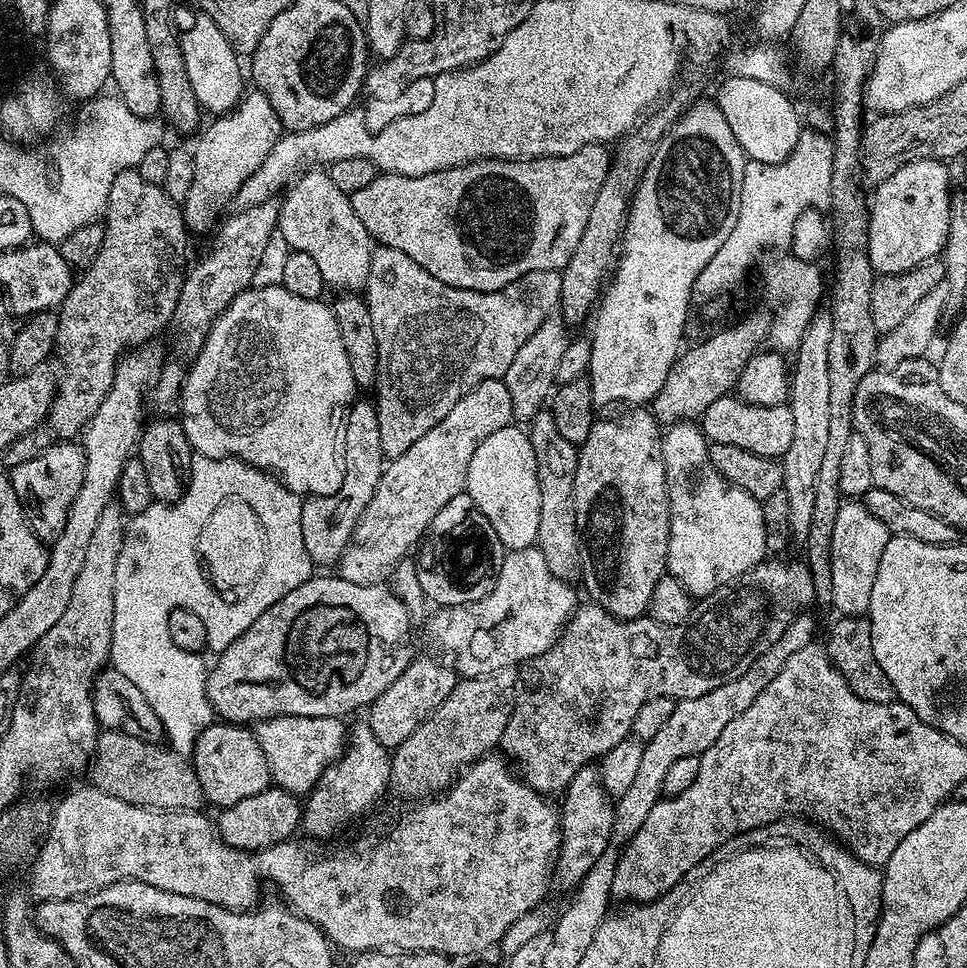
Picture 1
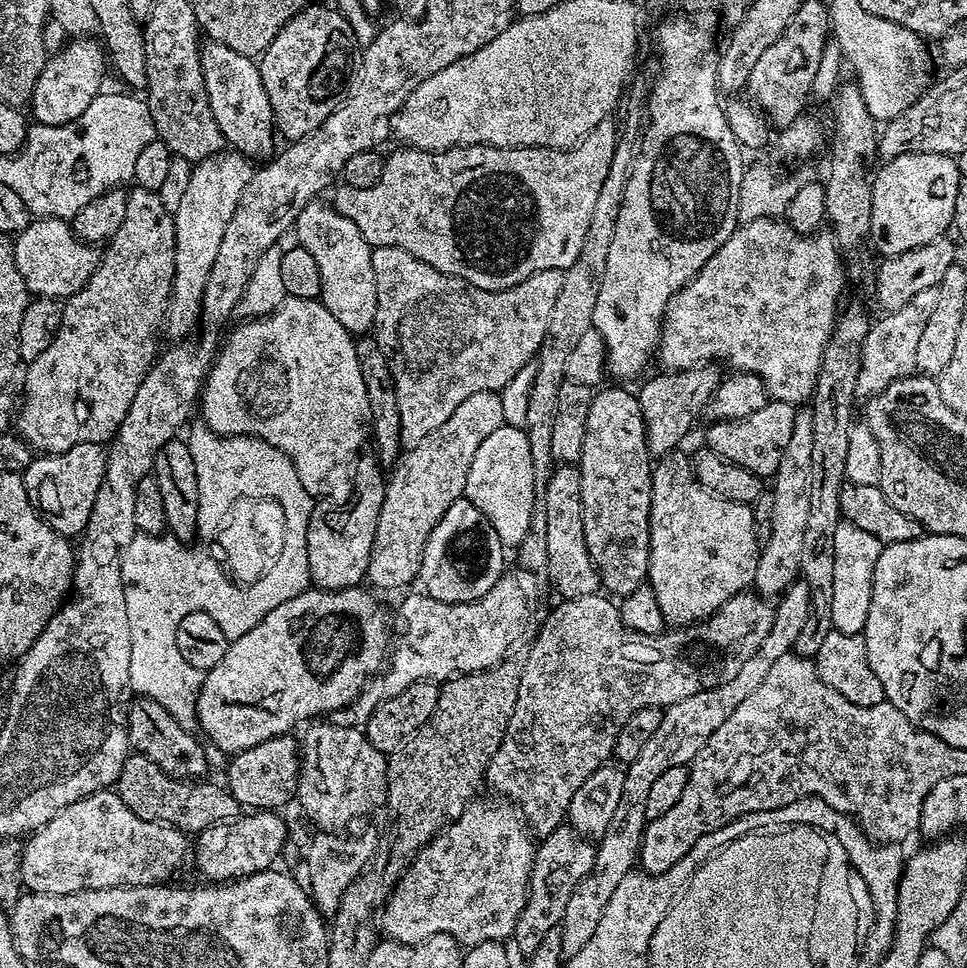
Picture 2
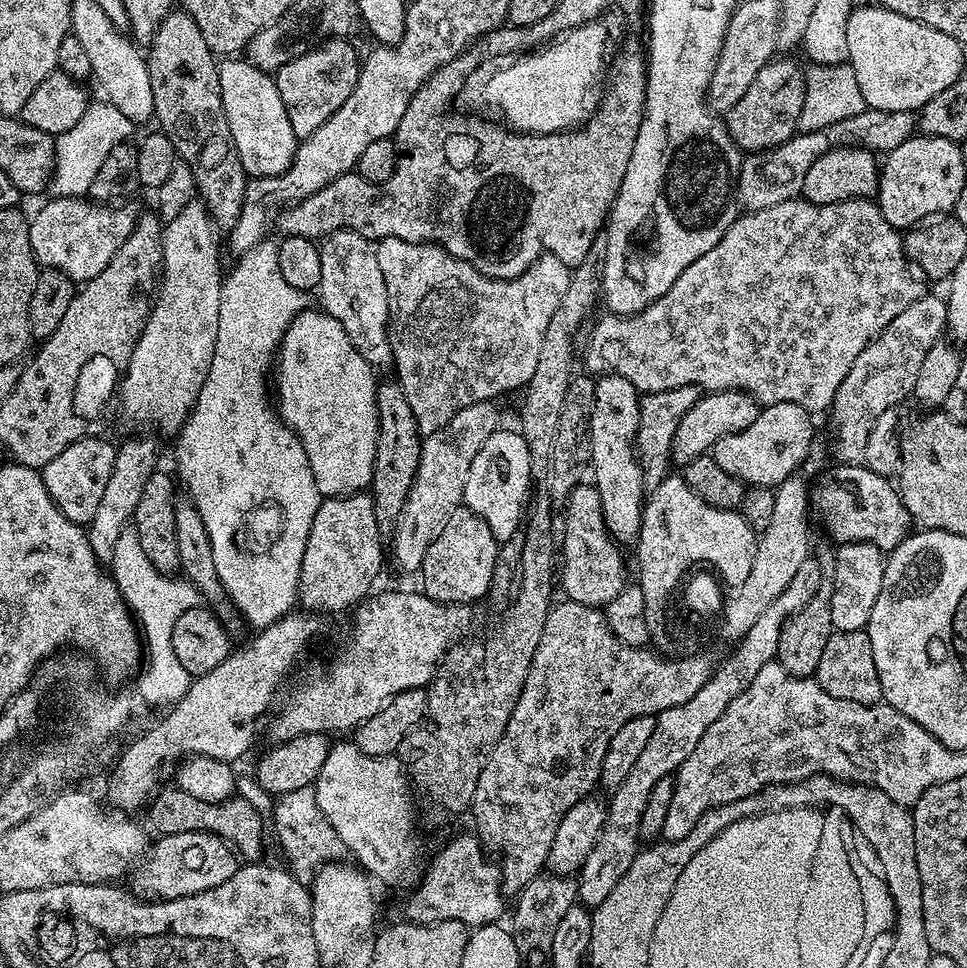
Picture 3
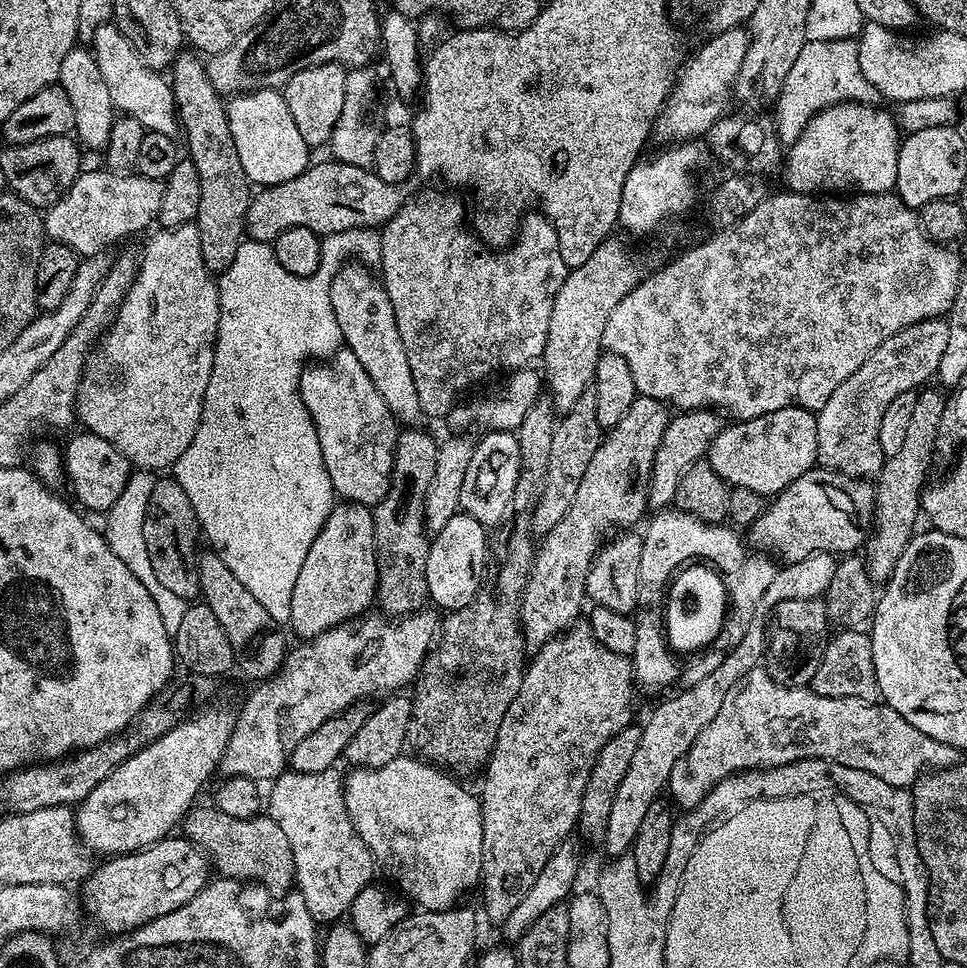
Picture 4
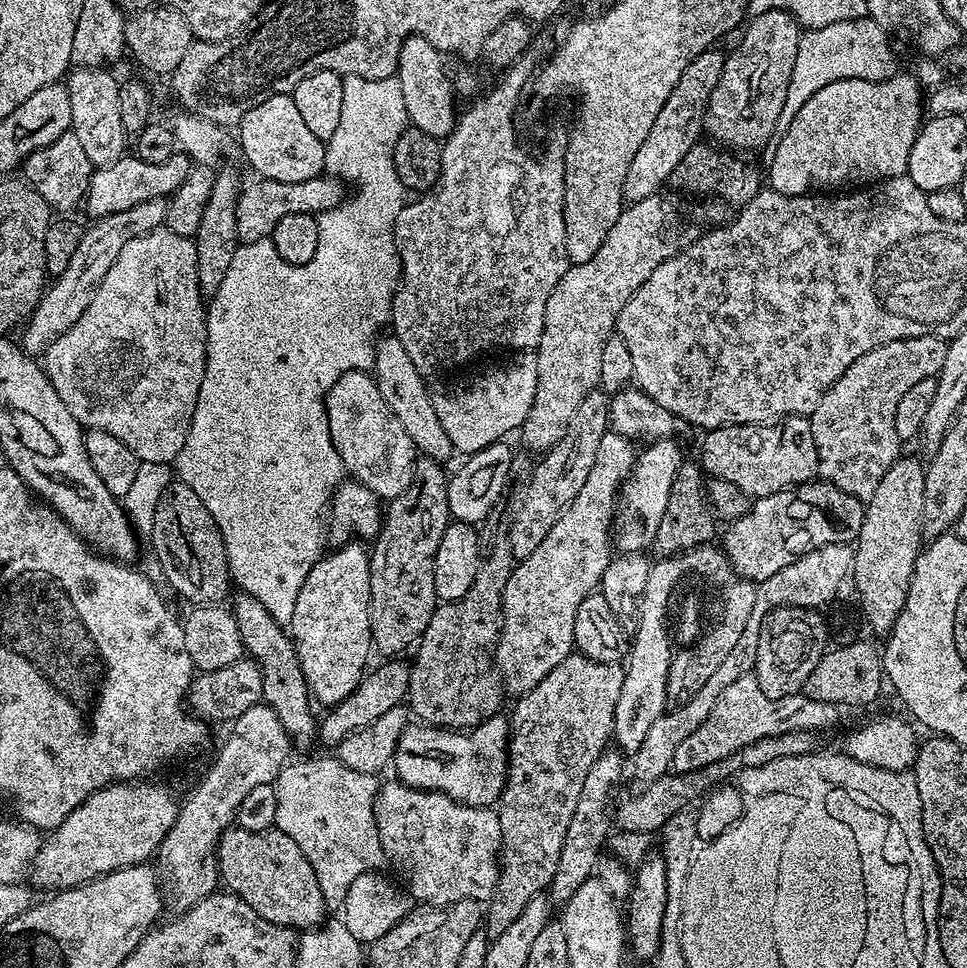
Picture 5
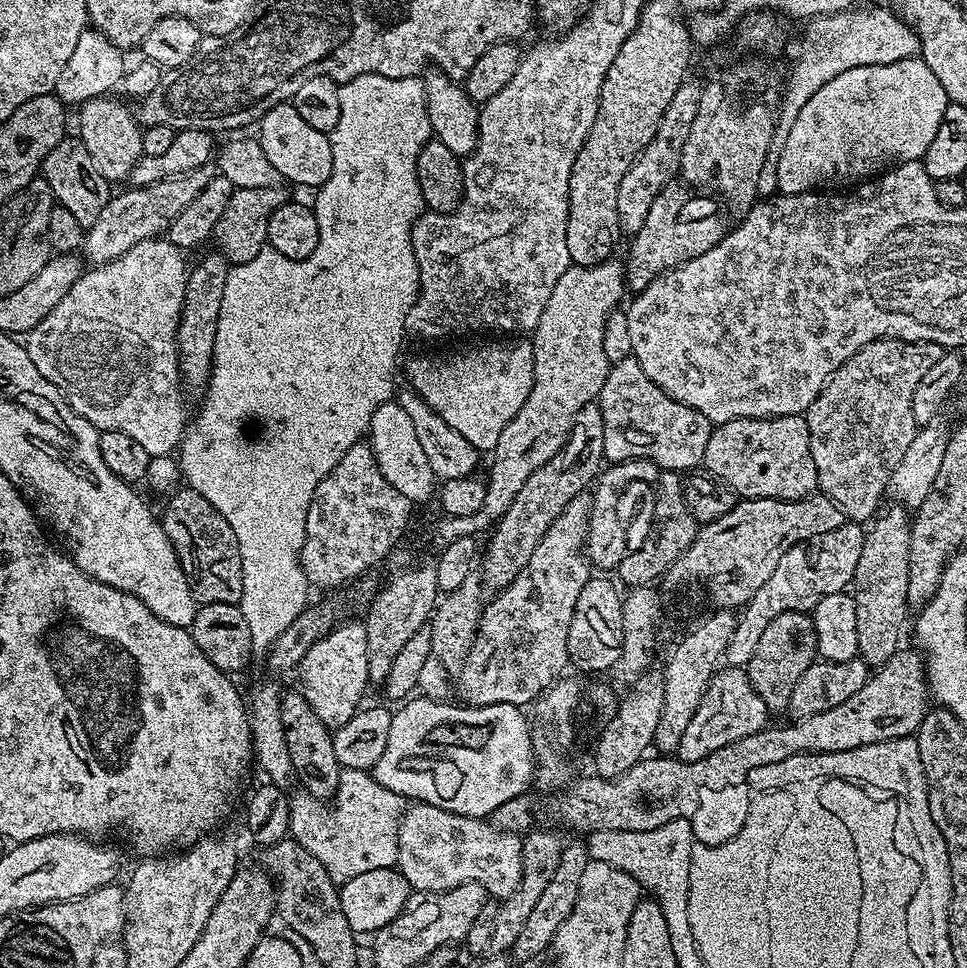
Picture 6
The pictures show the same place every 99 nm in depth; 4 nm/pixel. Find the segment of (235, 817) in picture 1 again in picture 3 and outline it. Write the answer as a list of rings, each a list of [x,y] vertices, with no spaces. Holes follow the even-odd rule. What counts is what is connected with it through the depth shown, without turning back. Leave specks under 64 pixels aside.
[[[209,832],[160,836],[131,873],[131,891],[146,900],[177,900],[222,886],[242,866],[232,845]]]

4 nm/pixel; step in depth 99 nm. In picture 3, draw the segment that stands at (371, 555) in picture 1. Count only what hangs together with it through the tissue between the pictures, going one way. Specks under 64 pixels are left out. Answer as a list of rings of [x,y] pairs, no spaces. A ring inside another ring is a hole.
[[[492,402],[466,406],[458,410],[458,414],[454,414],[454,418],[442,426],[442,430],[434,430],[434,434],[423,437],[418,470],[406,494],[402,514],[390,533],[390,560],[402,571],[419,573],[423,569],[426,550],[430,550],[434,538],[442,534],[442,526],[446,526],[450,514],[454,514],[454,510],[463,505],[470,462],[474,462],[474,454],[482,450],[486,438],[497,431],[496,406]]]

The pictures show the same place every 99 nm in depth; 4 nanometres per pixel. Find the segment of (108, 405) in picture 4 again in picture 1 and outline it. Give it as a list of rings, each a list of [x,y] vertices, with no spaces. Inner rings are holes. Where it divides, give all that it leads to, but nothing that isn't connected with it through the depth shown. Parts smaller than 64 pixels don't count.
[[[259,90],[245,91],[232,111],[217,115],[213,120],[216,121],[195,137],[196,148],[191,149],[194,182],[190,185],[190,194],[186,194],[182,201],[182,207],[184,224],[192,234],[211,233],[217,227],[224,203],[227,200],[229,203],[242,182],[246,182],[246,178],[250,178],[250,174],[254,174],[254,170],[258,170],[258,166],[266,162],[266,154],[274,150],[282,135],[280,119],[278,114],[274,114],[274,106],[270,106],[270,98],[266,98],[266,94]]]

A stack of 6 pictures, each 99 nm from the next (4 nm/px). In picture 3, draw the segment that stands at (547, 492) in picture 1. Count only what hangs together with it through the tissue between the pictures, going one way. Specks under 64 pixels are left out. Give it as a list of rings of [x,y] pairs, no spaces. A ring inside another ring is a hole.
[[[582,482],[568,495],[564,508],[564,537],[558,540],[558,584],[564,587],[564,596],[569,600],[600,608],[608,604],[626,586],[624,580],[624,556],[608,529],[604,527],[604,515],[595,483]]]

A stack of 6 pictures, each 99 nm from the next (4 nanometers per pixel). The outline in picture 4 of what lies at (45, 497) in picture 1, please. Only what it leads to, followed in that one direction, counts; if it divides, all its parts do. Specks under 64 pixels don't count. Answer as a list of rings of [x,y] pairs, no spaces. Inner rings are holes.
[[[80,430],[77,436],[69,438],[68,445],[63,445],[62,459],[67,483],[72,483],[72,492],[80,499],[81,509],[89,508],[92,512],[104,514],[121,503],[120,495],[133,474],[134,466],[124,457],[122,450],[106,442],[106,438]]]

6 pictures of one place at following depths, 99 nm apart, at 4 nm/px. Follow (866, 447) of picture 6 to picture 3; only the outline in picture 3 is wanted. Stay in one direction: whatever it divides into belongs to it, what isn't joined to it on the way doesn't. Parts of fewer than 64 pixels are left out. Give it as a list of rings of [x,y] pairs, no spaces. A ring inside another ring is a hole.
[[[925,294],[916,300],[878,338],[854,358],[850,374],[842,378],[842,386],[832,399],[832,452],[841,464],[861,463],[866,454],[866,438],[870,436],[870,426],[888,408],[896,408],[899,400],[913,395],[918,373],[922,367],[930,346],[941,341],[947,326],[947,299],[943,295]]]

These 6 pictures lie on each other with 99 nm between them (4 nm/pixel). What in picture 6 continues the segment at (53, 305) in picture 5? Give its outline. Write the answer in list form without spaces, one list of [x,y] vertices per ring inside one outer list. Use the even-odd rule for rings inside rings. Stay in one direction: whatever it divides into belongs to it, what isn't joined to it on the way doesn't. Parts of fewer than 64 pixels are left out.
[[[211,163],[204,164],[198,170],[190,170],[181,176],[170,176],[166,180],[159,180],[150,186],[129,187],[129,192],[120,192],[109,199],[106,210],[98,214],[98,222],[94,222],[84,233],[82,256],[89,265],[103,266],[111,260],[117,260],[130,246],[143,240],[154,240],[163,237],[168,227],[194,202],[197,194],[206,187],[210,178],[218,172]]]

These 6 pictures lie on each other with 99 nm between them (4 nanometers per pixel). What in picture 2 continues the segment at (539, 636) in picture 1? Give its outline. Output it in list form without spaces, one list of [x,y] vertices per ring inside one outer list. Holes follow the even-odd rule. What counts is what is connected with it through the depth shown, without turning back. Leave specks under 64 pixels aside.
[[[511,574],[501,576],[498,582],[494,582],[494,586],[490,586],[490,590],[486,590],[486,594],[482,594],[482,598],[472,604],[447,604],[438,602],[438,598],[430,598],[426,594],[419,595],[408,596],[400,604],[400,621],[397,624],[395,621],[394,643],[390,648],[390,666],[373,676],[346,707],[331,713],[331,723],[347,728],[360,728],[367,725],[370,714],[374,714],[381,702],[402,694],[402,690],[406,690],[406,686],[414,682],[443,682],[465,672],[481,672],[492,668],[511,653],[508,651],[511,650],[512,643],[519,638],[520,631],[528,620],[528,596],[524,593],[523,586]]]

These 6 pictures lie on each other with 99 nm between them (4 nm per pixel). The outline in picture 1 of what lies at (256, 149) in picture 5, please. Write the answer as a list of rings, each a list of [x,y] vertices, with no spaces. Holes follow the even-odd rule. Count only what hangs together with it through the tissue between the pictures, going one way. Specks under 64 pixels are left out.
[[[197,15],[196,24],[179,33],[182,62],[186,62],[186,76],[194,89],[194,98],[198,98],[205,113],[223,114],[232,111],[246,91],[246,72],[240,69],[241,57],[232,43],[218,30],[218,26],[209,16]]]

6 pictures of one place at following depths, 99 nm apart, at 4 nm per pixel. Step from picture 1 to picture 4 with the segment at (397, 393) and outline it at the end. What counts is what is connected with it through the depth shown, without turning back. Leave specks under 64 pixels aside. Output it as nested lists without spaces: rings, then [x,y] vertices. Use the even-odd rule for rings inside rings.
[[[448,190],[443,191],[432,192],[429,196],[414,201],[413,204],[411,202],[401,204],[399,210],[379,229],[380,263],[378,270],[384,274],[382,283],[390,298],[390,306],[394,306],[394,322],[398,322],[398,335],[402,337],[402,346],[406,346],[406,359],[410,361],[410,373],[414,378],[421,410],[423,415],[428,418],[429,416],[447,417],[457,403],[456,392],[466,391],[471,384],[486,379],[491,372],[500,372],[503,368],[508,368],[507,370],[527,368],[535,365],[543,357],[546,334],[550,330],[550,310],[554,310],[554,300],[558,290],[570,271],[566,262],[562,262],[562,250],[558,250],[556,228],[543,211],[535,210],[536,212],[530,213],[529,216],[525,215],[518,225],[518,235],[515,241],[503,250],[493,250],[481,244],[479,239],[466,227],[466,204],[464,212],[463,202],[456,197],[459,195]]]

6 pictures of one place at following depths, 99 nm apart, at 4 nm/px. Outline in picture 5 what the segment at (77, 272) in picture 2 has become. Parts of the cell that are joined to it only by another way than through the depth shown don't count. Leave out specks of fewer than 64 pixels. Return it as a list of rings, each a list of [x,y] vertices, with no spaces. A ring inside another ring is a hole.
[[[125,154],[114,165],[97,167],[93,171],[86,197],[86,209],[88,208],[92,218],[101,218],[130,210],[132,206],[138,206],[147,200],[171,197],[178,186],[186,182],[186,174],[190,174],[193,166],[193,160],[183,154],[166,158],[166,162],[142,162],[134,154]]]

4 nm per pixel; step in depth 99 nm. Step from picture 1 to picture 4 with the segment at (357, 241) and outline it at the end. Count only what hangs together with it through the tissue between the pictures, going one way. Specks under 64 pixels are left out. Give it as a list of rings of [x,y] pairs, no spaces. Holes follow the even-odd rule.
[[[359,262],[341,264],[330,286],[330,306],[334,306],[334,318],[338,318],[344,344],[362,362],[387,408],[399,423],[412,426],[420,422],[423,412],[411,377],[410,361],[406,359],[406,346],[402,346],[398,322],[394,322],[394,306],[390,306],[383,283],[368,272],[371,271]]]

